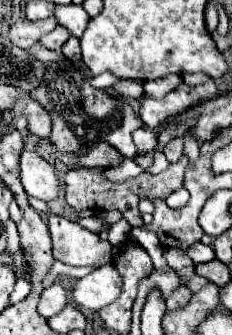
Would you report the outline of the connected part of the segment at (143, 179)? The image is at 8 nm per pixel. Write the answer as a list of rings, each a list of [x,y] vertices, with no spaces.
[[[183,155],[177,163],[171,163],[163,173],[159,175],[149,175],[143,173],[141,177],[133,177],[127,179],[125,183],[113,183],[103,175],[103,167],[73,167],[67,169],[67,173],[63,175],[63,183],[65,183],[65,201],[69,207],[73,207],[75,211],[81,209],[93,209],[93,211],[109,211],[109,209],[119,209],[125,219],[129,221],[131,227],[141,227],[144,222],[139,216],[138,204],[141,199],[167,199],[175,189],[179,189],[183,185],[183,173],[185,167],[189,165],[189,157]]]

